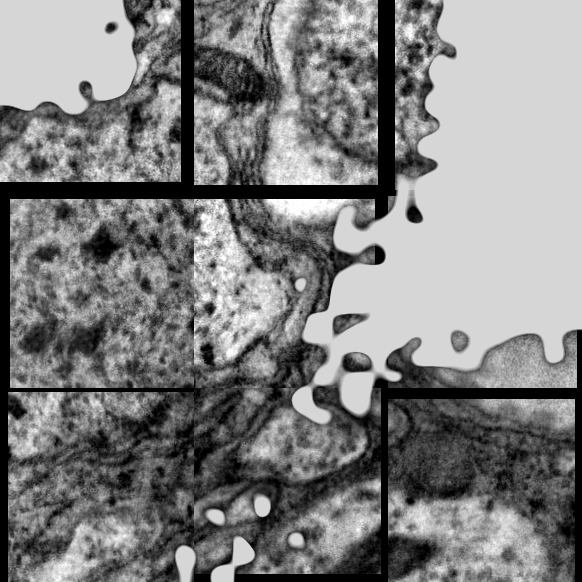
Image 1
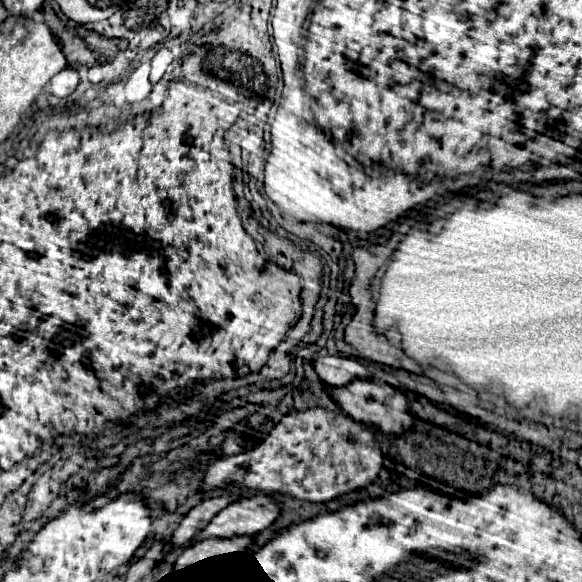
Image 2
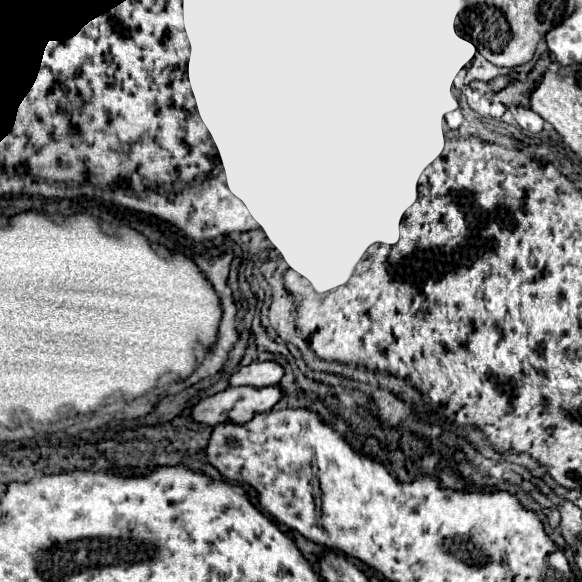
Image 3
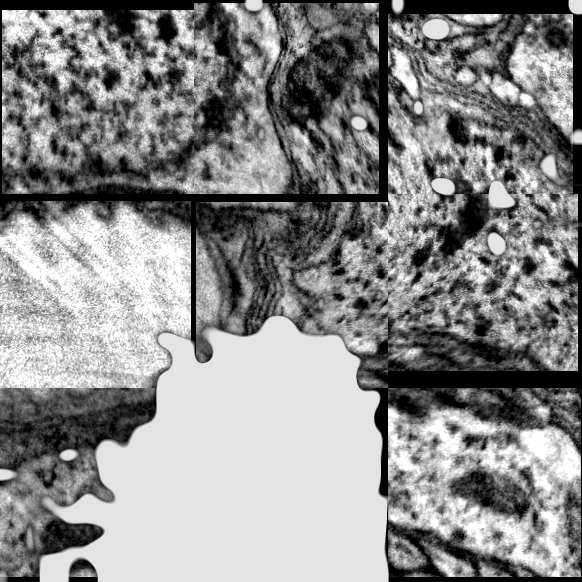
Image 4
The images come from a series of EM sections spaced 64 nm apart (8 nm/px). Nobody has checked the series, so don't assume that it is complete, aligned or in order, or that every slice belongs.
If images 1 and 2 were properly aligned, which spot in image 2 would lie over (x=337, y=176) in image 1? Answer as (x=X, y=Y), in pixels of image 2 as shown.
(x=338, y=195)

